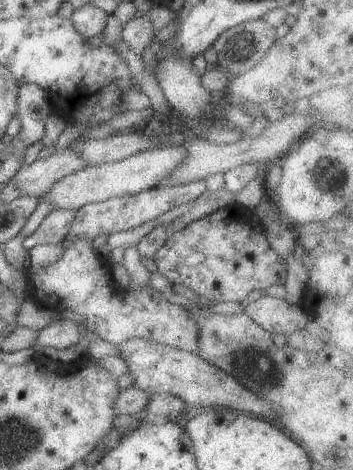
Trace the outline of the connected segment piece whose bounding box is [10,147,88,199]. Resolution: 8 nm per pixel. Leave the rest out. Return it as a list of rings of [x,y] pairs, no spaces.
[[[71,148],[55,151],[43,159],[35,159],[29,166],[21,164],[13,174],[11,184],[18,192],[18,197],[39,198],[47,194],[51,184],[59,182],[63,176],[73,174],[88,166]]]

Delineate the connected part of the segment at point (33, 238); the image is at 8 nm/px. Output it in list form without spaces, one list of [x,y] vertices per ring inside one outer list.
[[[55,209],[49,212],[31,236],[22,241],[23,249],[28,251],[36,245],[60,244],[69,232],[69,226],[75,216],[74,210]]]

